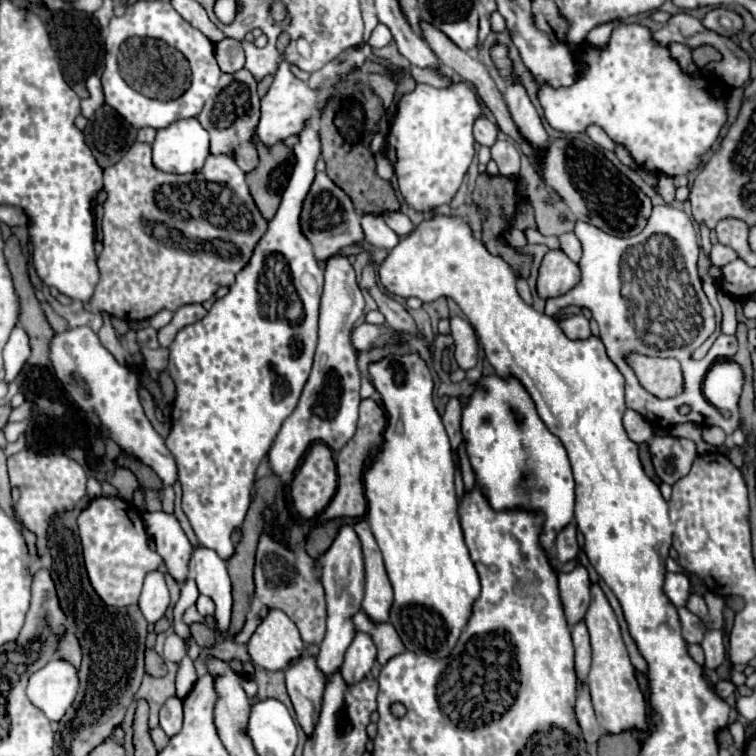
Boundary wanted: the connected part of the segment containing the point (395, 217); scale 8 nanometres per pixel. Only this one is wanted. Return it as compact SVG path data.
M386 212L382 218L384 218L384 222L386 222L396 234L408 234L410 228L412 228L408 216L404 216L404 214L400 214L400 212Z

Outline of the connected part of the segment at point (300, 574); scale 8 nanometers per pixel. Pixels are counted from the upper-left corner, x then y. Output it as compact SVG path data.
M268 536L260 538L258 554L256 554L256 568L254 568L254 598L262 604L282 610L300 630L300 636L306 644L320 644L326 634L326 602L324 602L324 588L318 582L314 572L314 560L304 552L304 548L288 550L282 548Z

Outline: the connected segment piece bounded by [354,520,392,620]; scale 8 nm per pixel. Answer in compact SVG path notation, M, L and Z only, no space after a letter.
M366 520L354 524L354 530L362 542L364 566L366 566L366 584L364 584L364 600L362 610L374 620L388 620L388 610L392 604L392 586L384 570L384 560L380 548L374 540L374 534Z

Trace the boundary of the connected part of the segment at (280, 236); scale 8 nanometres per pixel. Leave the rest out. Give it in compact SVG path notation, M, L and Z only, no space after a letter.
M308 120L302 132L296 134L298 142L292 146L296 162L290 182L282 194L276 216L268 222L268 228L254 246L248 264L236 274L236 282L230 286L230 292L224 298L218 298L202 320L182 328L170 346L168 374L176 384L176 400L172 406L172 430L166 438L166 446L176 458L178 478L182 484L182 510L200 544L214 550L226 562L236 552L230 536L246 516L254 472L260 460L268 454L282 422L298 404L312 368L318 340L318 306L324 278L312 254L312 244L302 234L300 226L302 204L308 196L314 180L314 166L320 156L320 138L312 124L314 122Z

